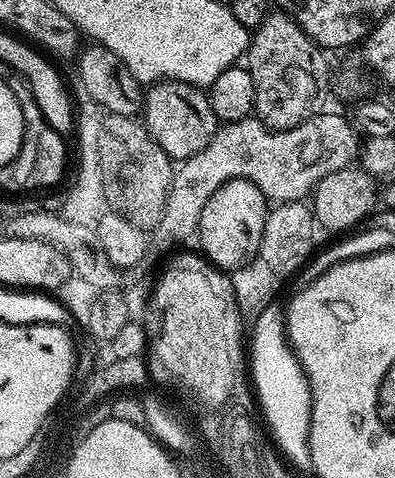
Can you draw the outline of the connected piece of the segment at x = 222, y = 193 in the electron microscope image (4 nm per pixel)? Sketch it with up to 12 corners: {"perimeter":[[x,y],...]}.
{"perimeter":[[245,179],[201,211],[197,243],[220,269],[259,254],[269,200]]}

